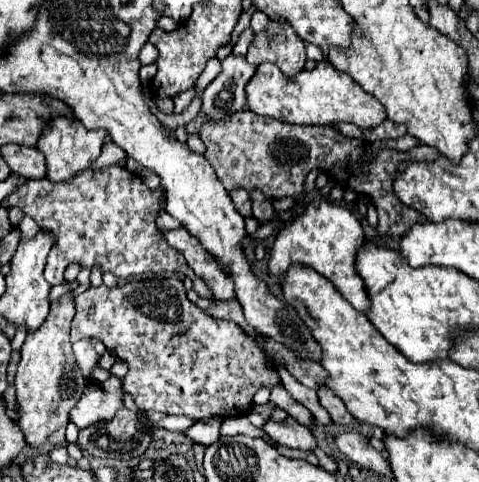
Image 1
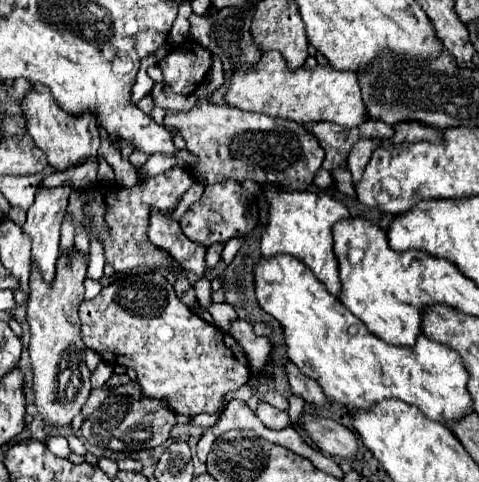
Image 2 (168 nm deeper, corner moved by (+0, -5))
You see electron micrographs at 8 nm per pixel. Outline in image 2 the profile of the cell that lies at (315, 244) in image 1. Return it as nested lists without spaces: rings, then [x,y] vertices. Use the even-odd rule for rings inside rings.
[[[265,188],[271,210],[269,222],[261,232],[261,254],[265,258],[277,254],[289,254],[305,262],[313,274],[327,286],[329,294],[341,294],[341,278],[337,256],[333,254],[333,226],[341,220],[349,220],[347,206],[325,192],[279,192],[277,188]]]

